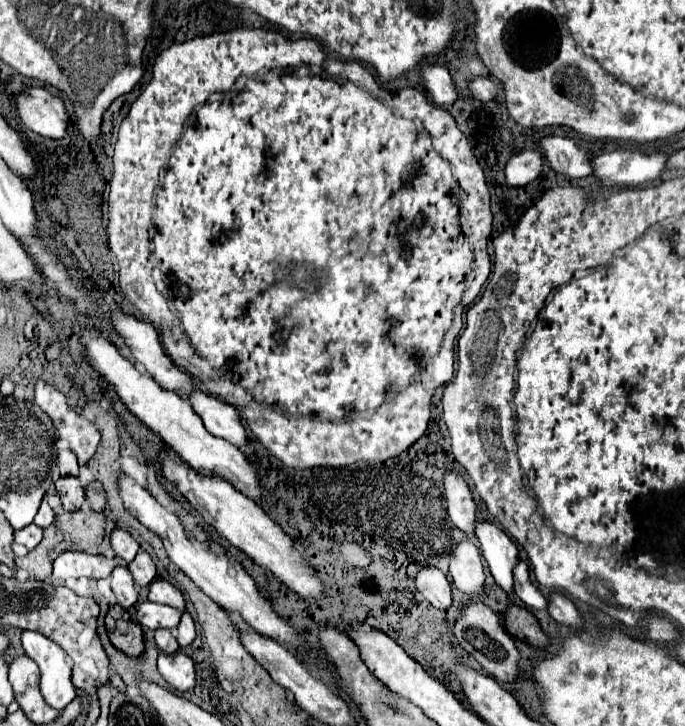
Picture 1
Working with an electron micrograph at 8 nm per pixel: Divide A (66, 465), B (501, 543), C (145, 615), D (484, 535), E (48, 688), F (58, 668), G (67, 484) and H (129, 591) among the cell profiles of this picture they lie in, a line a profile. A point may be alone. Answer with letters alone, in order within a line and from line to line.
A
B D
C
E F
G
H

